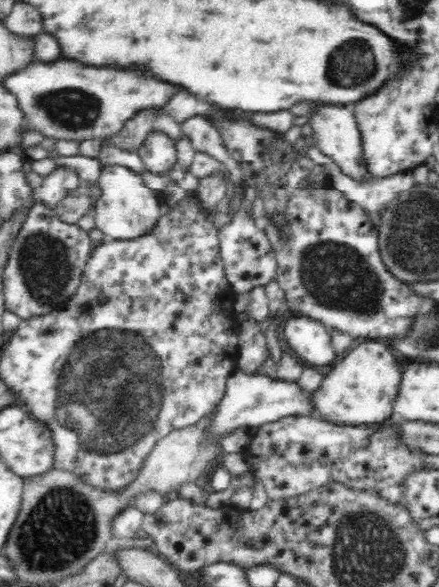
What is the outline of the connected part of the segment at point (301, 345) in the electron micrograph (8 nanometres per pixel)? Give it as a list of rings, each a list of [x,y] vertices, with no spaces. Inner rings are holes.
[[[296,314],[286,320],[280,332],[280,341],[294,350],[302,361],[310,362],[315,367],[332,365],[335,360],[322,324],[319,320]]]

